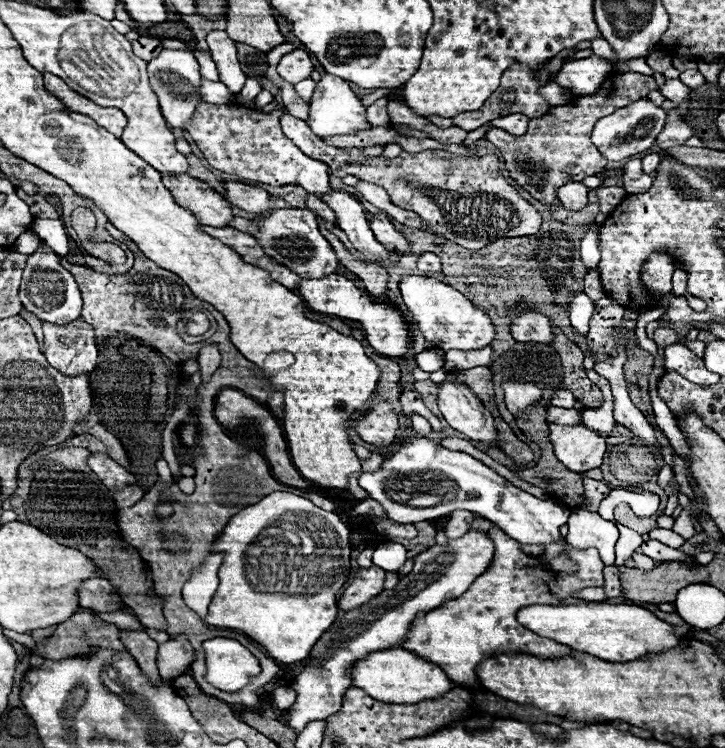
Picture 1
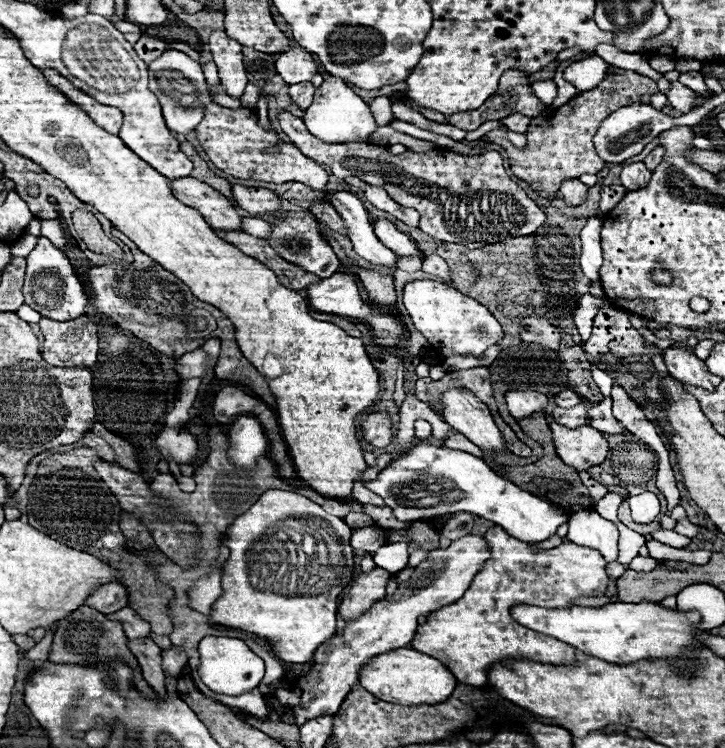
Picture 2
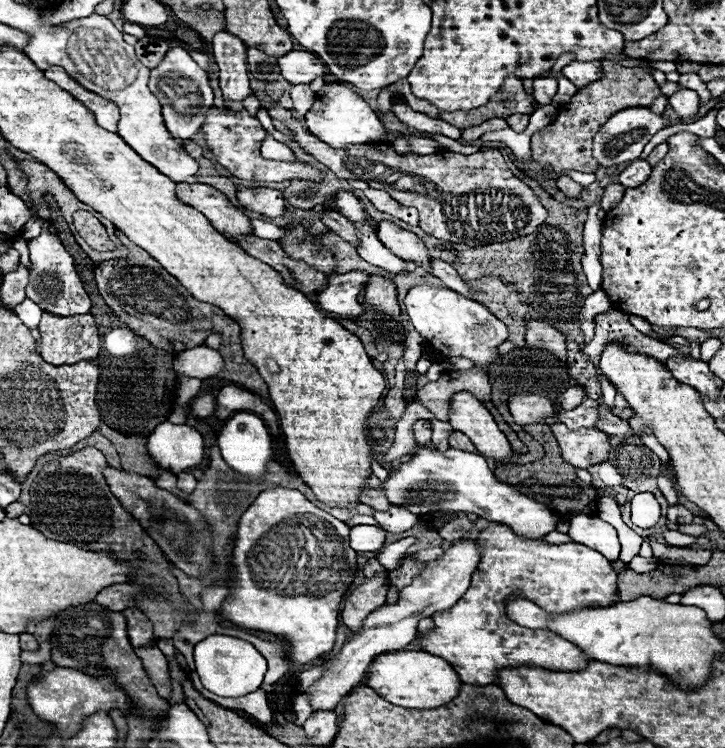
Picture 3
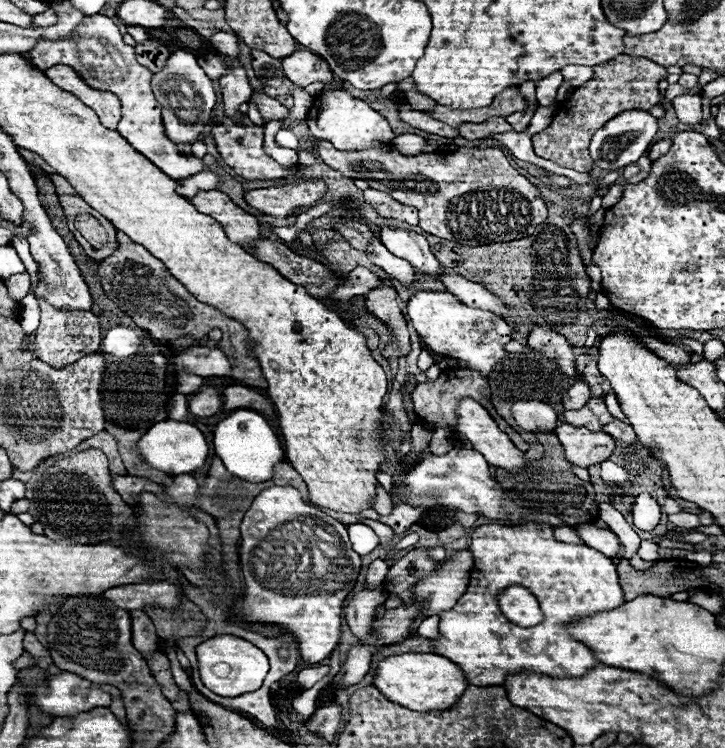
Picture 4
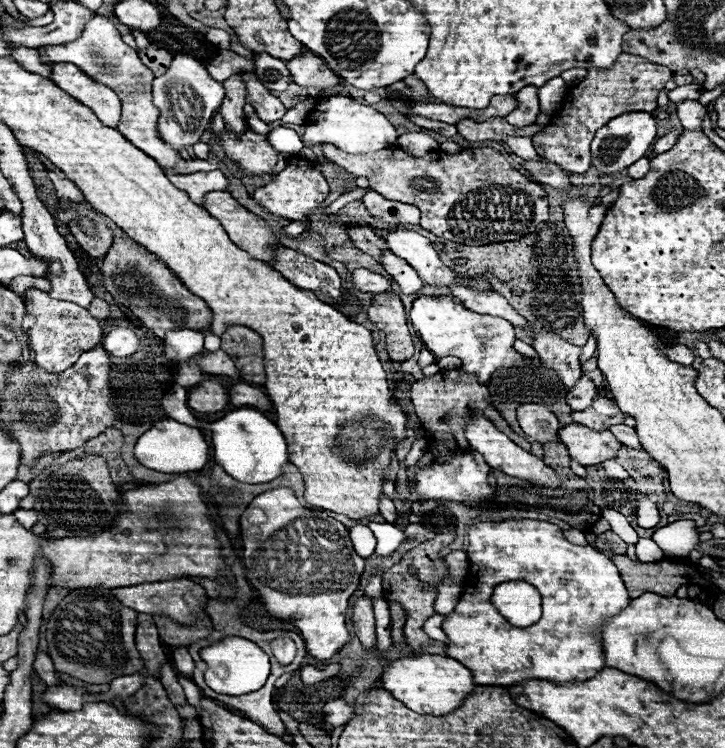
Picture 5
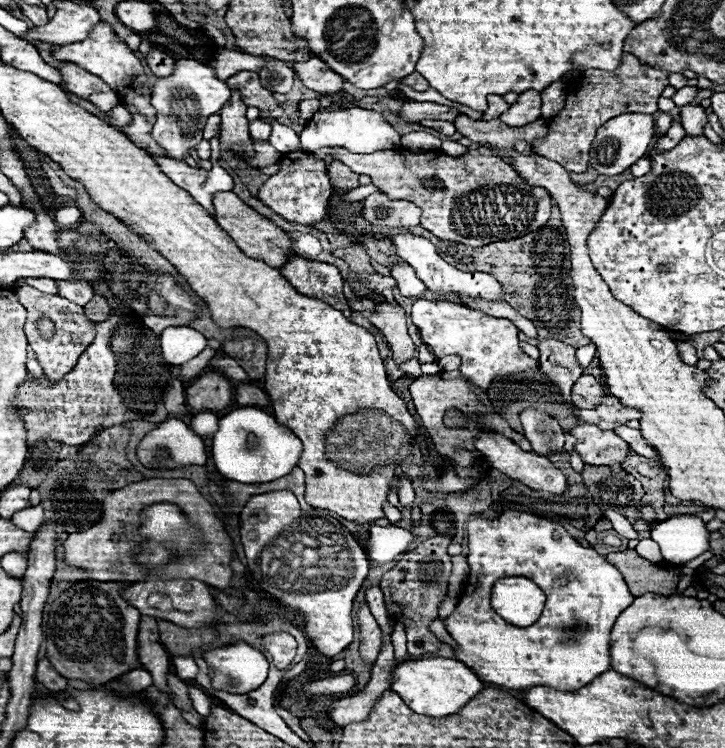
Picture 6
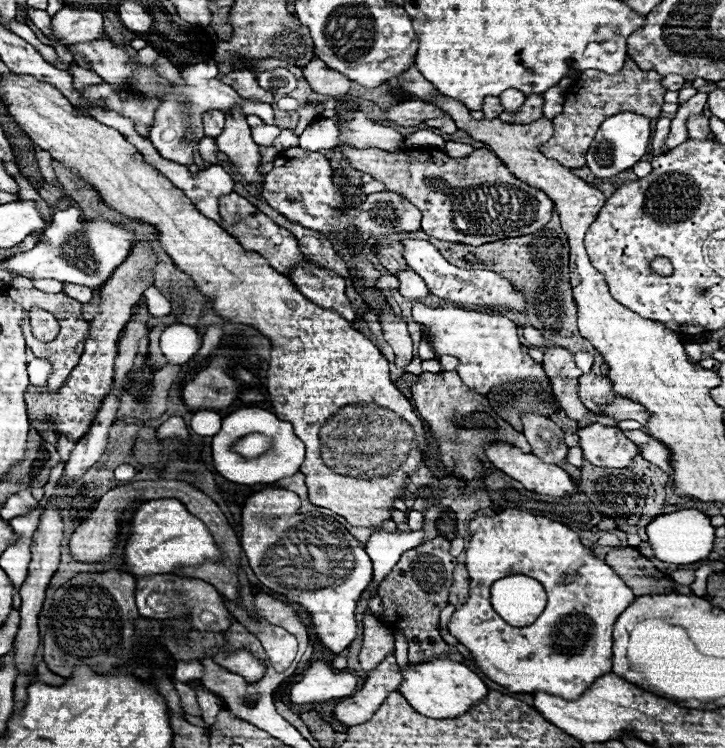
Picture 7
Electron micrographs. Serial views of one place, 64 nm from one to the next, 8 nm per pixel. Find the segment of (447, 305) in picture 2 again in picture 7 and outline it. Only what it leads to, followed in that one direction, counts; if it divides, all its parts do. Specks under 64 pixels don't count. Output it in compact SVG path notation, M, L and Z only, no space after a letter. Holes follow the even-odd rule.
M416 302L412 308L412 316L416 322L424 324L426 338L432 342L436 354L450 354L458 358L456 372L460 374L462 382L476 390L478 394L488 394L498 384L514 384L514 382L528 382L542 388L542 394L552 392L552 384L542 368L542 364L534 362L524 350L516 334L516 324L504 316L492 316L478 310L450 306L428 306Z

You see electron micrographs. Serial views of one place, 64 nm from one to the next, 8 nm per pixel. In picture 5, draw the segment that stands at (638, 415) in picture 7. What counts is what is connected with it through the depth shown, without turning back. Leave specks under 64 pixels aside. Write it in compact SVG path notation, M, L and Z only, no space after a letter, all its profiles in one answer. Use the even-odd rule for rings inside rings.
M598 396L598 400L594 400L590 408L572 412L572 418L576 424L584 424L588 428L598 428L598 430L608 430L614 424L622 424L628 418L628 414L624 414L614 404L614 400L606 396Z

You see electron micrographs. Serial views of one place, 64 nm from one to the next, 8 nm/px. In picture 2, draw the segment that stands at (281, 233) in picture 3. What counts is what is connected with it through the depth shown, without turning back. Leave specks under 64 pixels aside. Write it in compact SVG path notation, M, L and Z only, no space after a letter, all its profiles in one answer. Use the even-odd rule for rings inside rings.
M244 218L244 226L242 226L242 232L246 234L252 234L256 238L268 238L270 232L272 232L272 226L260 218Z

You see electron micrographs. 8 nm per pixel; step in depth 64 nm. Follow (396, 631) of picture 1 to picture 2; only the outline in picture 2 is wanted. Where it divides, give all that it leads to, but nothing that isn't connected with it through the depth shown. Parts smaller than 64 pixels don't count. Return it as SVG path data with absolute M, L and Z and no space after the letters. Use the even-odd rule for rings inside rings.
M472 534L454 540L448 548L432 550L430 556L416 566L414 576L406 584L398 586L394 596L382 598L380 604L374 604L374 608L370 608L370 612L364 612L364 616L360 616L356 622L348 622L344 628L344 636L334 636L334 640L318 648L308 682L302 684L300 706L294 706L296 724L302 726L314 716L336 714L346 694L354 684L358 684L364 664L376 654L406 648L416 634L416 618L428 616L430 612L462 598L462 594L470 588L472 578L488 560L488 554L490 552L486 548L486 542L480 536Z

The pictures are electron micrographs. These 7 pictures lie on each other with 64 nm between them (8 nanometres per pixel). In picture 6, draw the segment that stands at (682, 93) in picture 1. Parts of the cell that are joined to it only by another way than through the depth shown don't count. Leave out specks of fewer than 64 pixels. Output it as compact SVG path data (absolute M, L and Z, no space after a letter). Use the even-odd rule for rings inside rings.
M682 106L680 108L680 120L682 120L682 126L684 130L690 134L690 136L702 136L702 130L708 122L708 114L704 112L702 106L694 108L694 106Z

